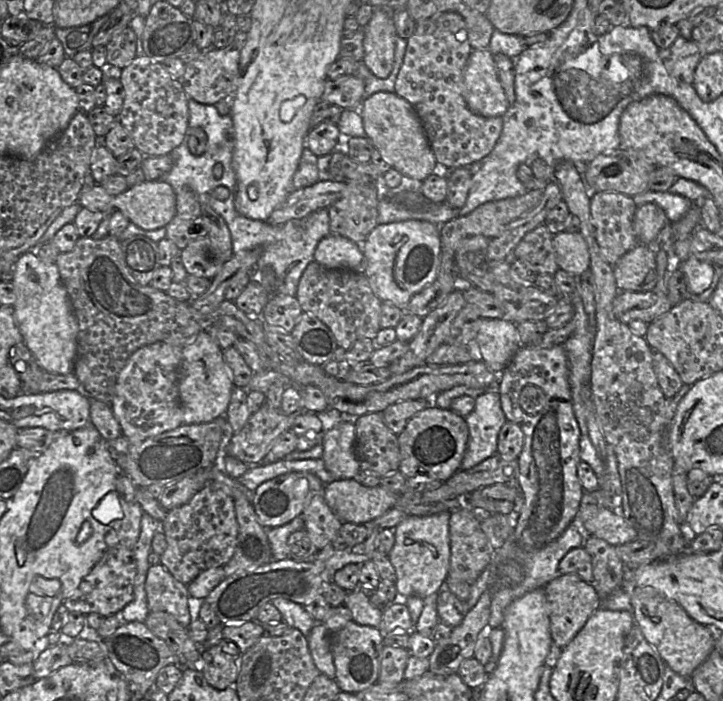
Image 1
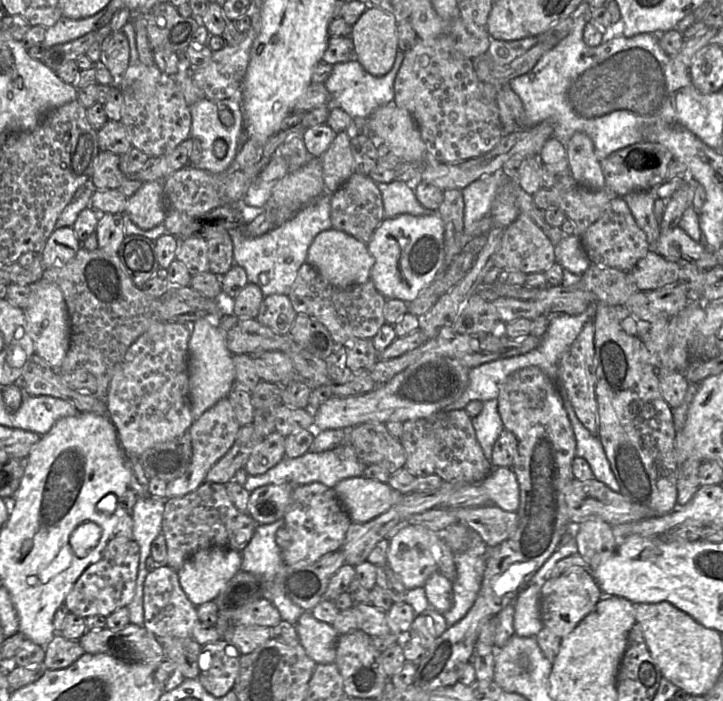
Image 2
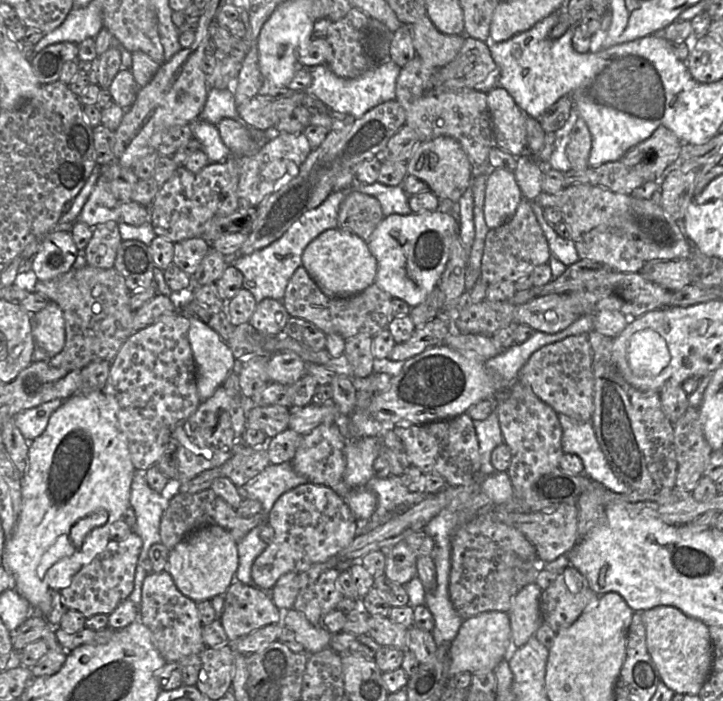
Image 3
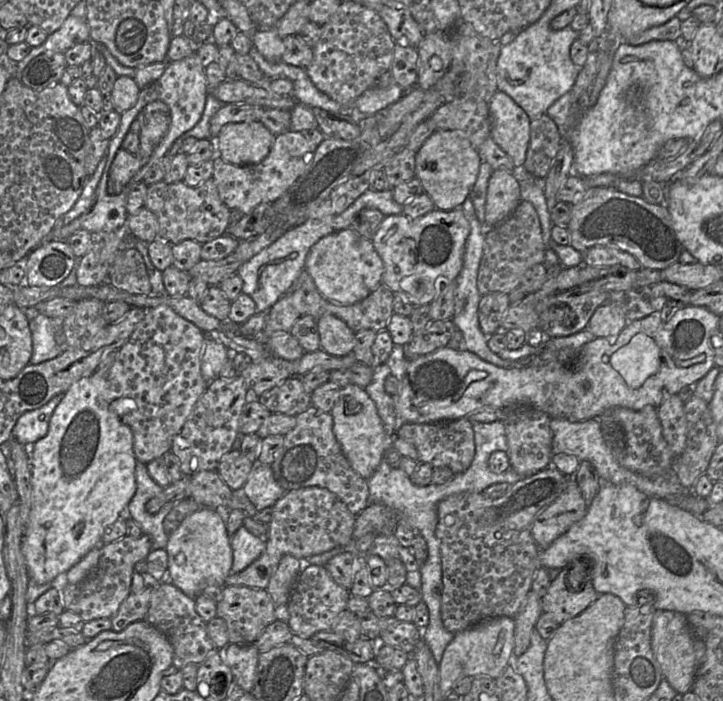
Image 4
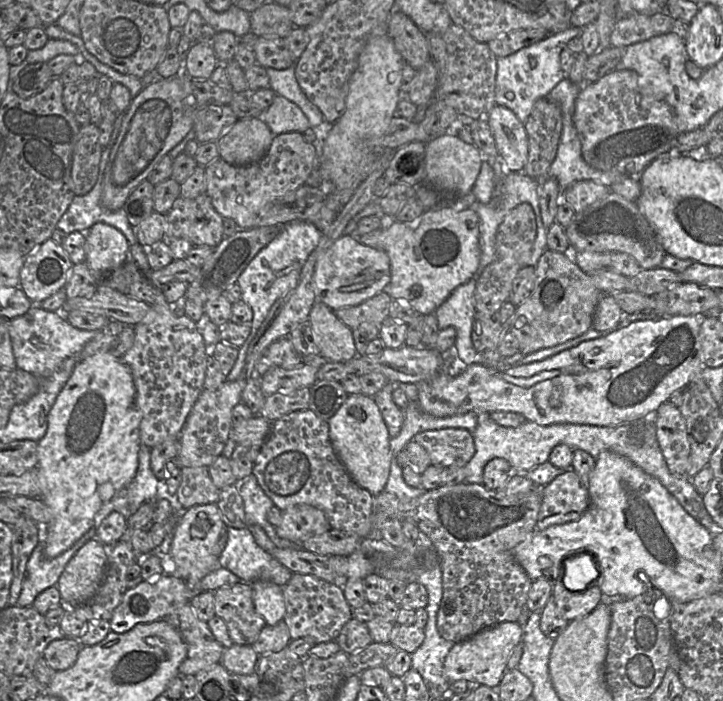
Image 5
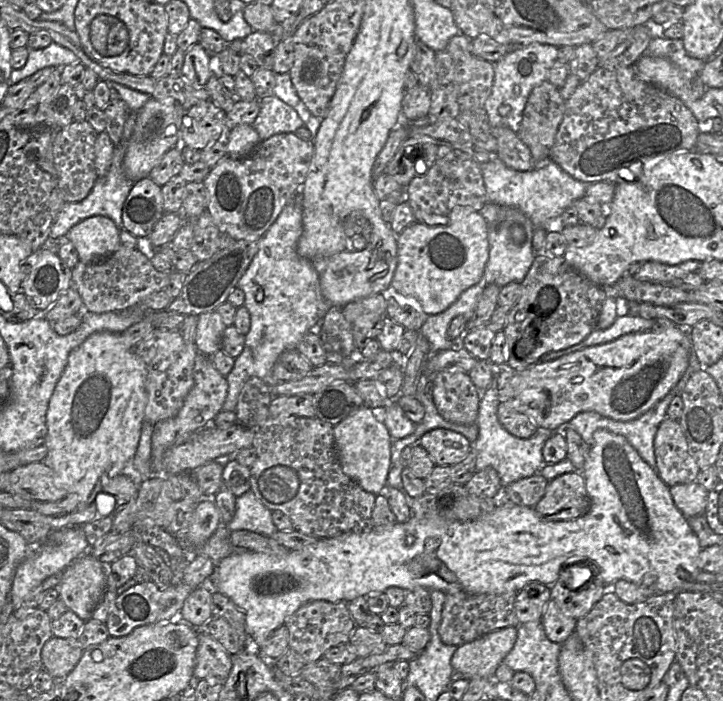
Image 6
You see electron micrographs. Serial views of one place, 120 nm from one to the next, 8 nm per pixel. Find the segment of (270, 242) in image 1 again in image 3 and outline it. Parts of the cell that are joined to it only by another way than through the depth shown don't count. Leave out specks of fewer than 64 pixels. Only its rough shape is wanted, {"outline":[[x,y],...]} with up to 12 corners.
{"outline":[[332,191],[279,239],[230,264],[257,304],[282,301],[304,249],[338,228]]}

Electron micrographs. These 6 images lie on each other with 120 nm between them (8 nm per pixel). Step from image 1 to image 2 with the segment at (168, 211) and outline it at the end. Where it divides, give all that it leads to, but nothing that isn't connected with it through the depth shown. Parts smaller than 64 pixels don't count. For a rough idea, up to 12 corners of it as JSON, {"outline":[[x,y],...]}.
{"outline":[[163,181],[143,183],[124,215],[142,230],[166,215]]}

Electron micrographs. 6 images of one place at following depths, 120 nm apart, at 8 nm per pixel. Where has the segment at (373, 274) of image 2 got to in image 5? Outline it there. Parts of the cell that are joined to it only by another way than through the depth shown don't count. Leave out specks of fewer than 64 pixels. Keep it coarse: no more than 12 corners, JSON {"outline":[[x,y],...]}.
{"outline":[[440,205],[355,235],[390,259],[383,291],[428,315],[473,277],[479,218]]}

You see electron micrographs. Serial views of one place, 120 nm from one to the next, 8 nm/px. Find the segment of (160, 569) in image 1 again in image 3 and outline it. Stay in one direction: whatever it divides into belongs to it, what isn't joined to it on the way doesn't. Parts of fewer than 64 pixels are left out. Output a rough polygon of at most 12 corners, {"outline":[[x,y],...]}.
{"outline":[[146,576],[139,621],[167,663],[206,648],[197,603]]}

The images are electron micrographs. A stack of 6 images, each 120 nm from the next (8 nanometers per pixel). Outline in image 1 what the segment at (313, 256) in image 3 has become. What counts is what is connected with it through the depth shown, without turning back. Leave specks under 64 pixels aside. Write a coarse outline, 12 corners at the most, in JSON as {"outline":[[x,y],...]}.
{"outline":[[333,233],[314,261],[329,269],[365,272],[361,246]]}

